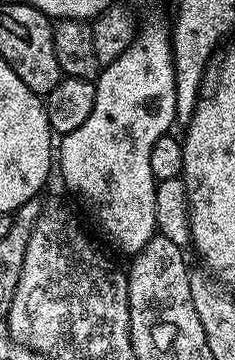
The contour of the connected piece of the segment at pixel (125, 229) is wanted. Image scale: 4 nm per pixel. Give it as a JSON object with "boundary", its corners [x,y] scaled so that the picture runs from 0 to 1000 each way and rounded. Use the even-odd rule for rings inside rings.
{"boundary":[[[647,61],[634,72],[600,69],[591,75],[579,108],[562,114],[562,128],[536,133],[536,144],[519,144],[519,156],[502,156],[502,167],[485,167],[485,178],[468,178],[430,214],[404,219],[409,231],[409,286],[400,289],[400,311],[383,311],[383,325],[349,342],[349,356],[315,356],[315,367],[268,375],[247,394],[247,483],[272,492],[272,506],[357,558],[366,581],[391,592],[391,606],[494,669],[494,683],[511,694],[532,694],[545,711],[574,711],[604,689],[621,689],[634,667],[664,658],[672,642],[664,636],[664,603],[655,600],[655,544],[664,542],[664,494],[638,478],[638,411],[655,400],[655,389],[672,389],[685,378],[719,369],[736,356],[732,336],[753,336],[749,319],[749,203],[740,200],[740,178],[732,175],[732,111],[719,86],[681,61]]]}

